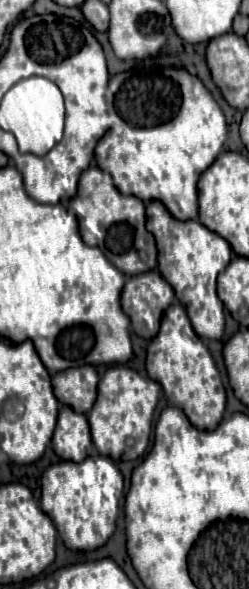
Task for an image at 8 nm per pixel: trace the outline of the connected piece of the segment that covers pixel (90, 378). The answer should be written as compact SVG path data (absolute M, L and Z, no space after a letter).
M94 366L68 368L52 376L52 386L56 398L62 404L72 406L76 412L88 414L96 400L98 390L98 372Z

